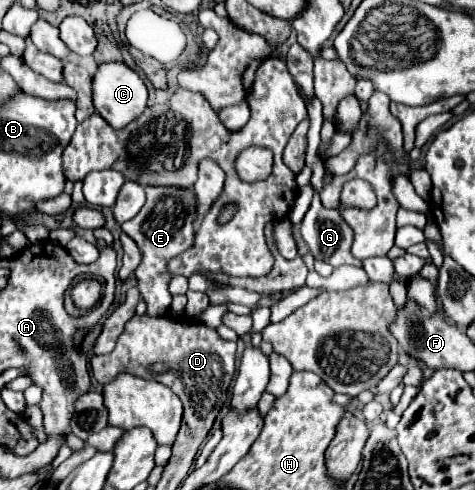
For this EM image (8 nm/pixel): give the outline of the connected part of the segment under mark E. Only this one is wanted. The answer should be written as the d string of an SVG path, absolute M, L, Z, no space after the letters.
M145 187L147 203L141 211L125 221L121 229L139 245L143 253L143 261L135 271L137 289L147 303L147 315L167 315L172 302L169 292L171 273L167 269L169 261L179 253L193 247L195 239L195 219L197 219L197 197L193 187Z

